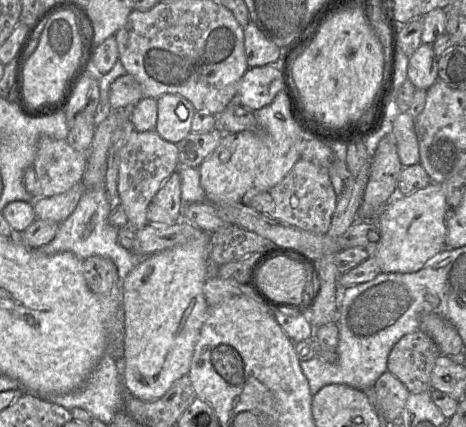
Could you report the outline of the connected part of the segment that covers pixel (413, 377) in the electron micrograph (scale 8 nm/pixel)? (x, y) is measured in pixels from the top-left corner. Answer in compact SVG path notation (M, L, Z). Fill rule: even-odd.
M424 331L404 335L392 348L387 370L395 375L410 393L430 392L431 372L440 350Z

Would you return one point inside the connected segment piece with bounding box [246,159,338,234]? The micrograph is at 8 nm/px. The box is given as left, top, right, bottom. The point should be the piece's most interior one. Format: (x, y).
(305, 198)

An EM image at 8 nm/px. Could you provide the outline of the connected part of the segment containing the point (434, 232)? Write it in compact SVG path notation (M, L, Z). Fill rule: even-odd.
M430 183L427 187L404 196L395 202L388 203L381 210L374 222L380 229L381 237L376 243L371 257L374 257L381 269L381 273L412 273L419 271L430 259L445 248L447 203L441 185Z

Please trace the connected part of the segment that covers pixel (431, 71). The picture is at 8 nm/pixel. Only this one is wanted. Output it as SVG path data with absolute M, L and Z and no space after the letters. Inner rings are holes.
M421 43L409 57L407 77L416 89L427 90L438 79L438 57L432 46Z

